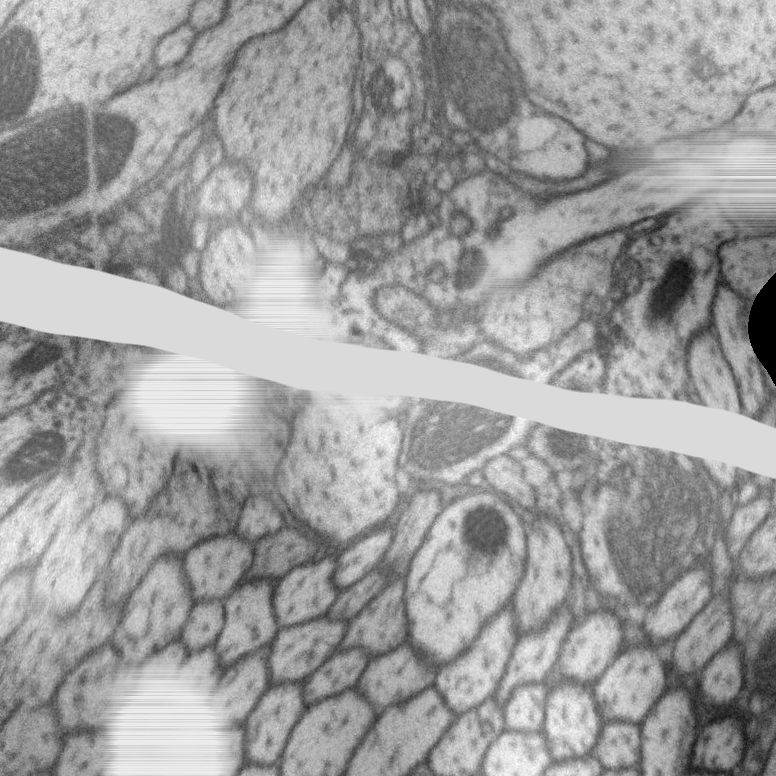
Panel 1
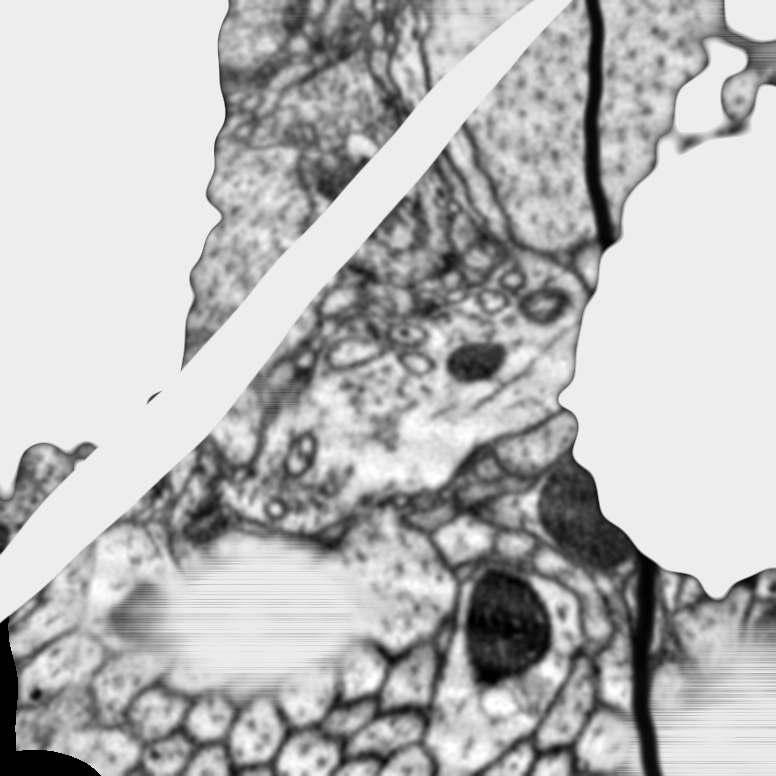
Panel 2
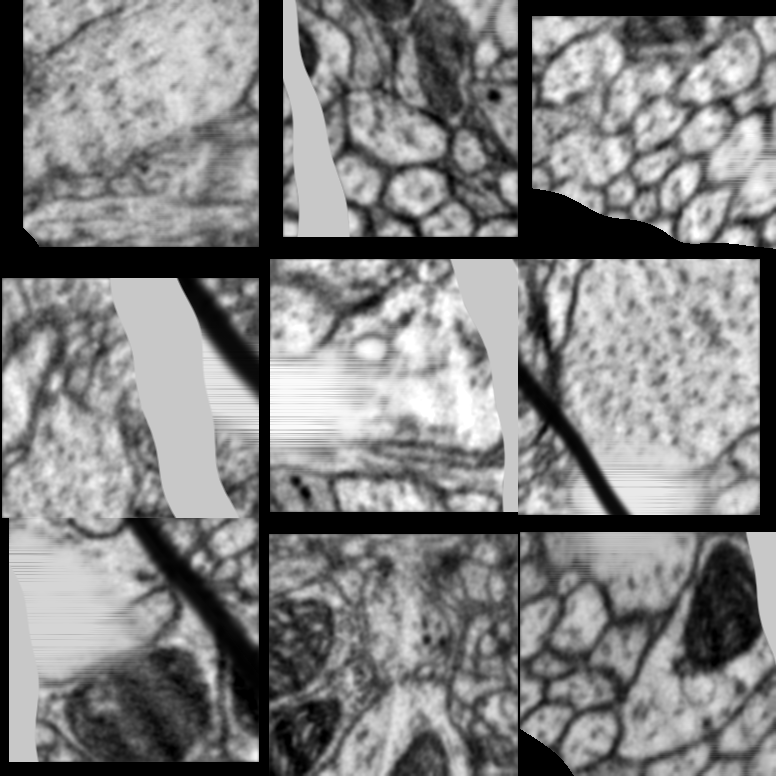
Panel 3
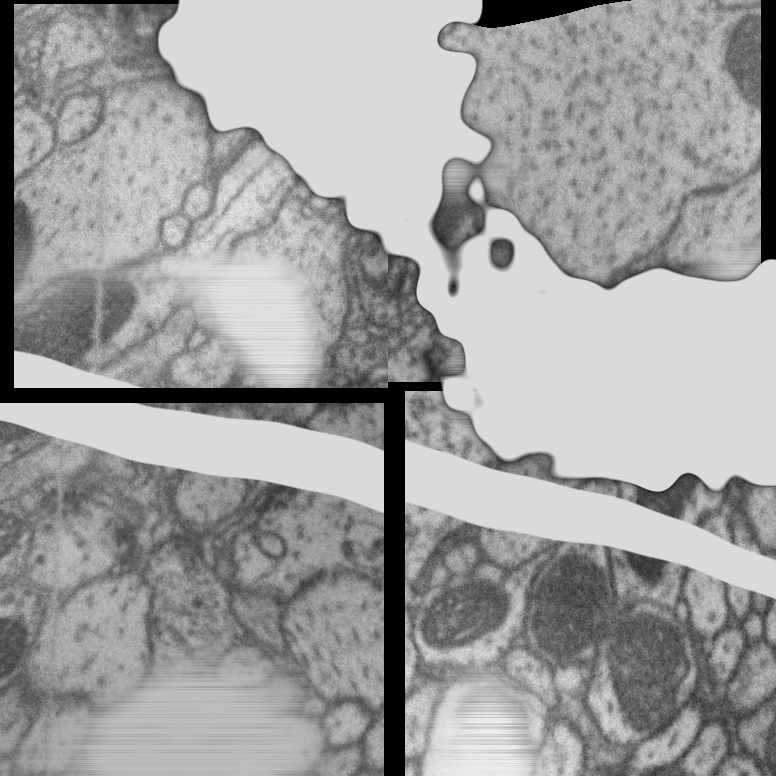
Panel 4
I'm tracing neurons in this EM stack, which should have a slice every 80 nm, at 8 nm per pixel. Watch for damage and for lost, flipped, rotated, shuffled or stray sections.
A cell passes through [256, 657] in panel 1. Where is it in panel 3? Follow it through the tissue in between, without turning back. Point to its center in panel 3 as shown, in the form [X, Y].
[704, 218]

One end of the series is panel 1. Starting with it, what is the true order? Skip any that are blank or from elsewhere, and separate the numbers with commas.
1, 4, 2, 3

